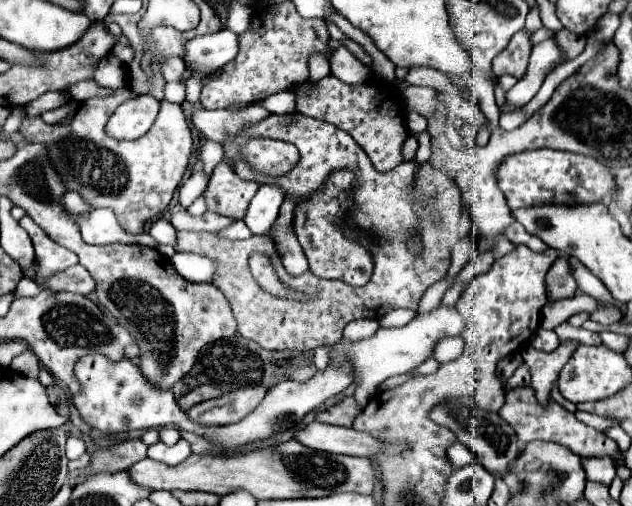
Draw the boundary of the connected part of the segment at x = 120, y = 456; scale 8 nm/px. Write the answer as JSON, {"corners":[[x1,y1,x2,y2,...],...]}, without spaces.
{"corners":[[129,439,127,443,117,443,113,447,99,449,97,453,93,453,91,463,89,463,87,469,69,471,67,483,73,487,73,485,77,485,79,481,83,481,85,477,89,477,95,471,129,469,131,465,135,465,141,459,147,459,147,445,143,445,143,441,139,441,139,439]]}

